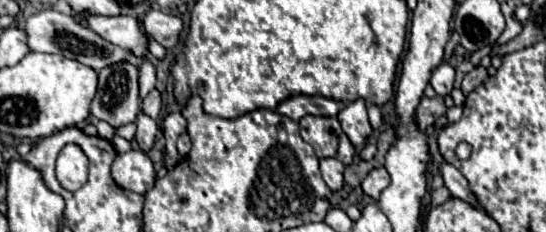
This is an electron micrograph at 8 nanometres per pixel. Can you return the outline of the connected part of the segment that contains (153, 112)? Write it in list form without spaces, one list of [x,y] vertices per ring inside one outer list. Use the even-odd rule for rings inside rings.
[[[153,89],[153,91],[147,95],[147,99],[143,101],[143,113],[155,119],[155,117],[159,115],[159,111],[161,111],[161,93],[159,93],[157,89]]]

